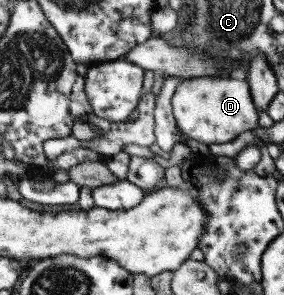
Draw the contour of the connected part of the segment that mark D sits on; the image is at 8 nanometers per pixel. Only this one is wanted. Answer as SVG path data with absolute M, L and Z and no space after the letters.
M240 76L180 79L171 96L170 108L180 133L198 144L226 143L258 126L248 84Z

